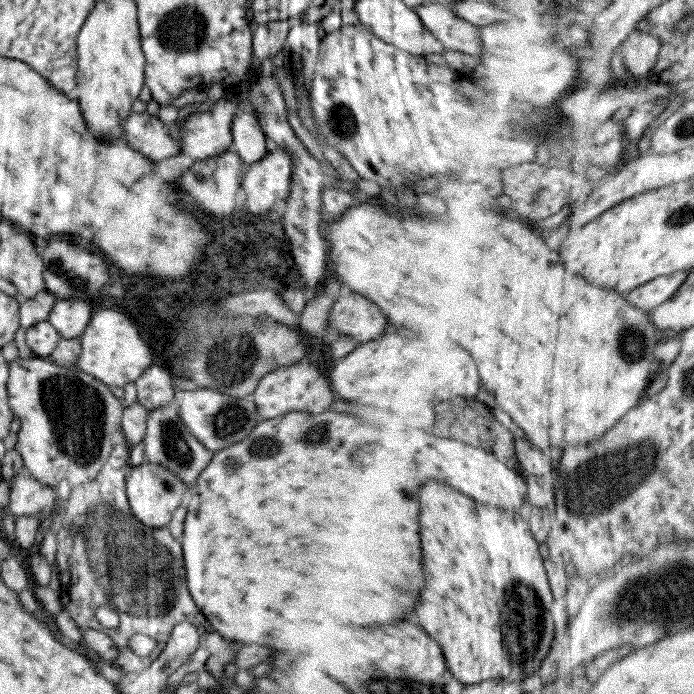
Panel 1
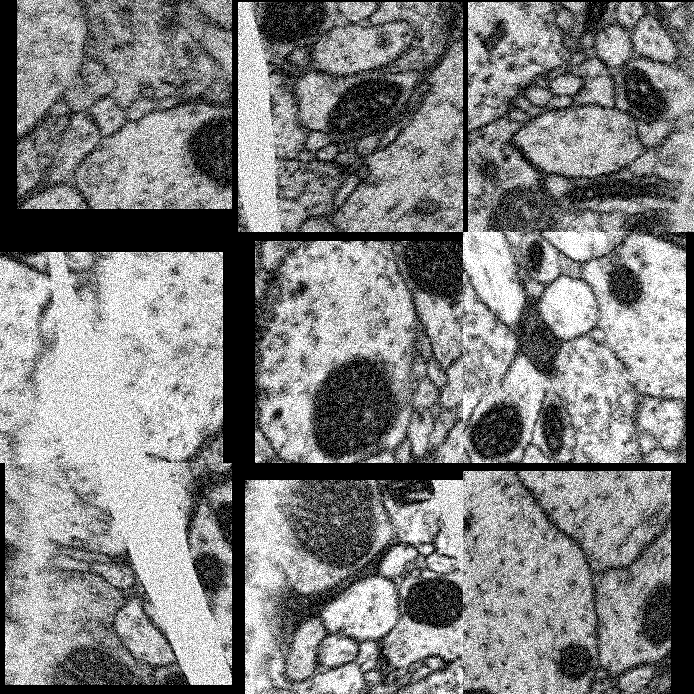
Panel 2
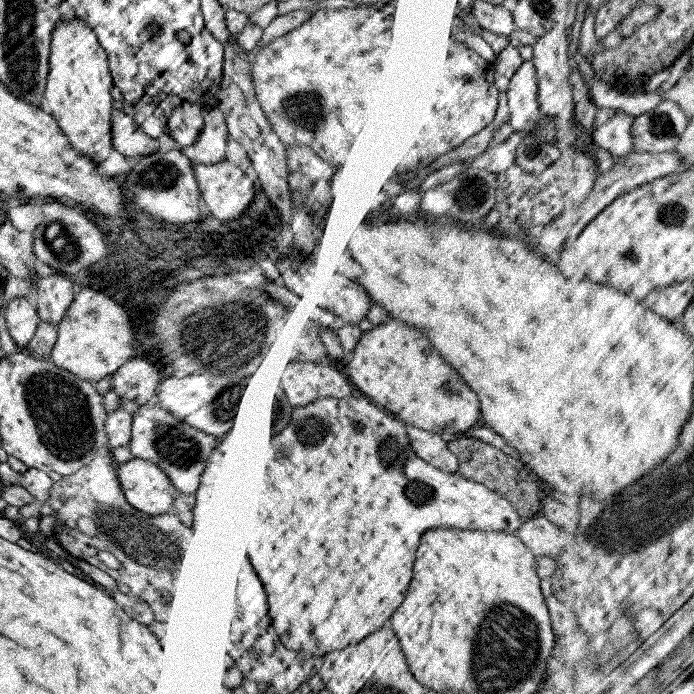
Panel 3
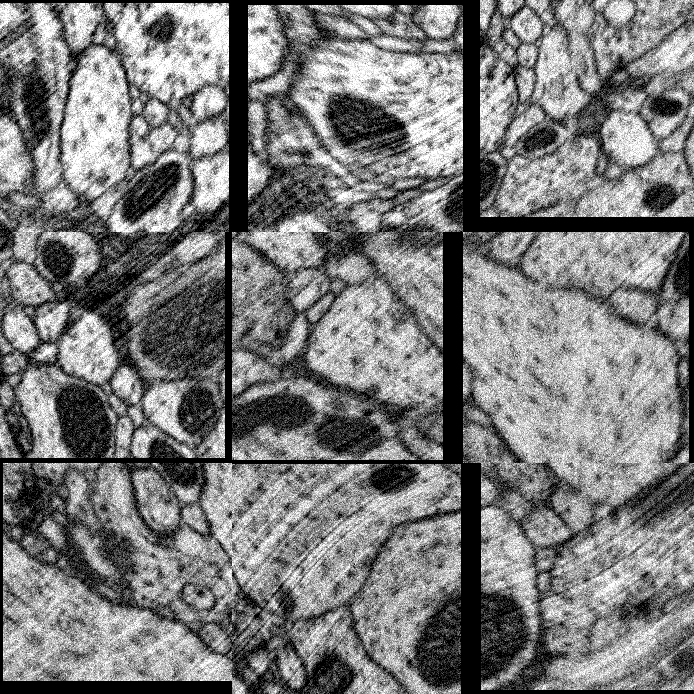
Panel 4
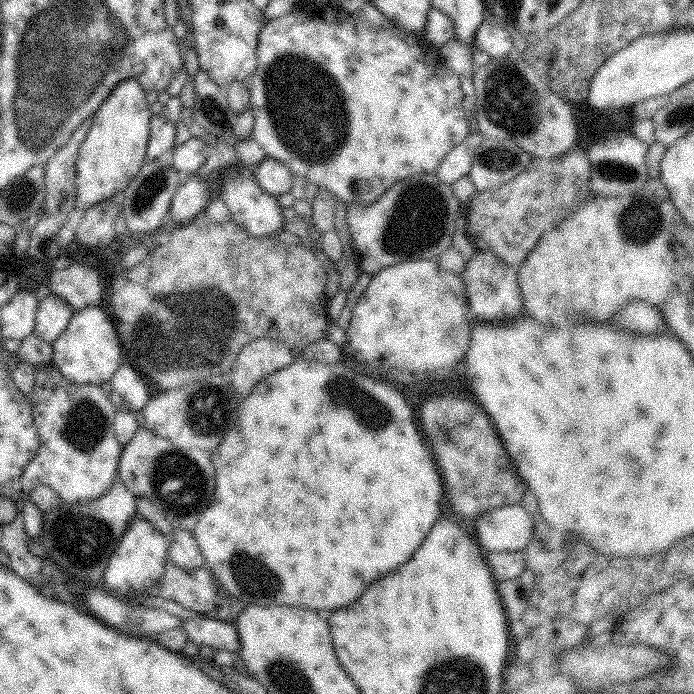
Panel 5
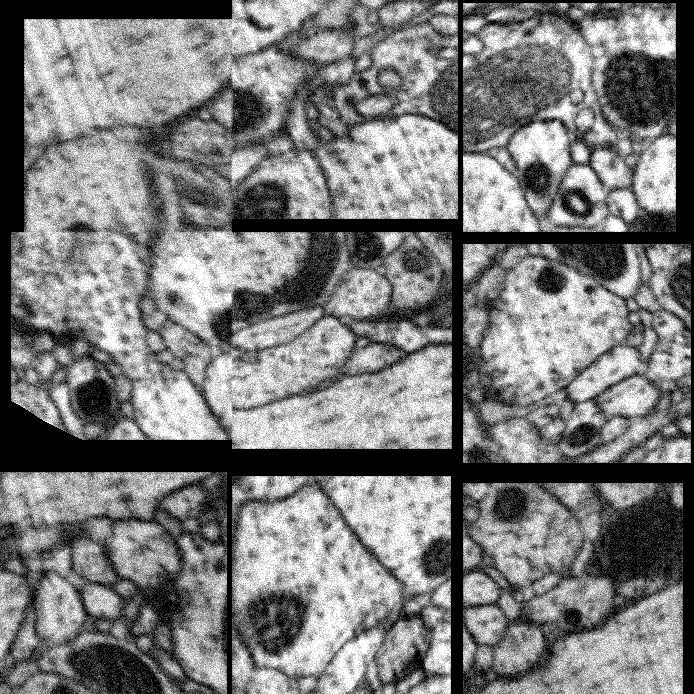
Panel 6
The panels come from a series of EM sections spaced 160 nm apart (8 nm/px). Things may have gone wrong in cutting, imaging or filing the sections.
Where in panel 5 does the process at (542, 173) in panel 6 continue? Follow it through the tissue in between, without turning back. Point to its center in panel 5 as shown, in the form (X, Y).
(139, 562)

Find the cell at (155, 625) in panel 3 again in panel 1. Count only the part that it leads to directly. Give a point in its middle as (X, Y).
(182, 645)

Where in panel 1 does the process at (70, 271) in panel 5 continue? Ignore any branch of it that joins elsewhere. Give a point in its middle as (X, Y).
(12, 258)

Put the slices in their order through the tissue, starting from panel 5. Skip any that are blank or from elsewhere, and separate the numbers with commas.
5, 2, 4, 3, 1, 6

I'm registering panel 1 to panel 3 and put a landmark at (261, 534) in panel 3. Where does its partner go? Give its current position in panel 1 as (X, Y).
(201, 534)

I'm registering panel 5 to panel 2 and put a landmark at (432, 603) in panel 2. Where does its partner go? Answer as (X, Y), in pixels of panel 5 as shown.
(89, 417)

